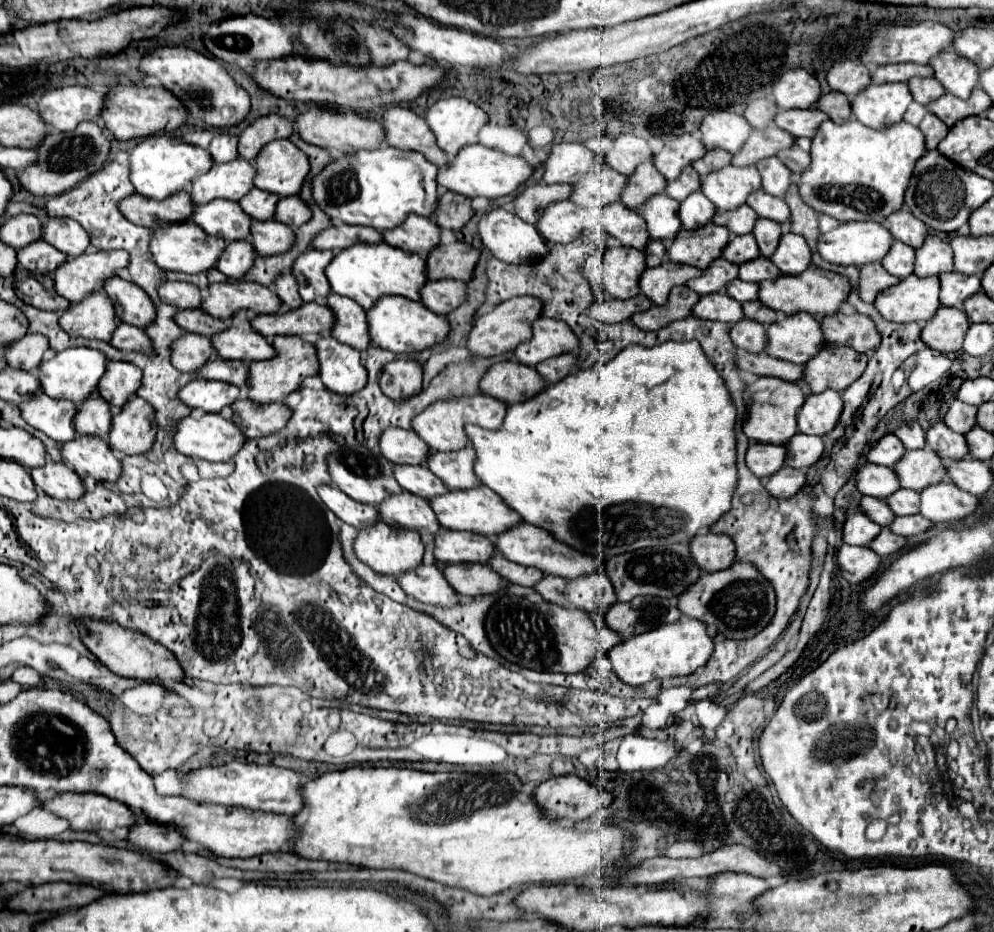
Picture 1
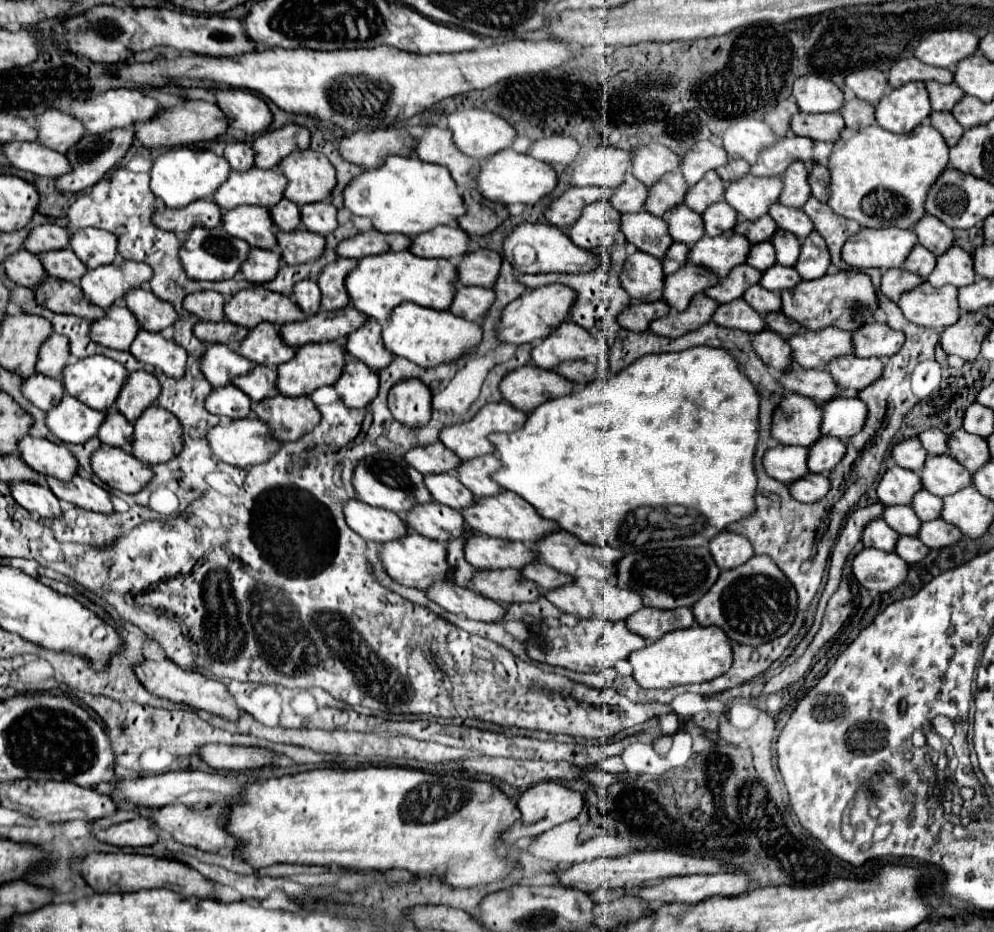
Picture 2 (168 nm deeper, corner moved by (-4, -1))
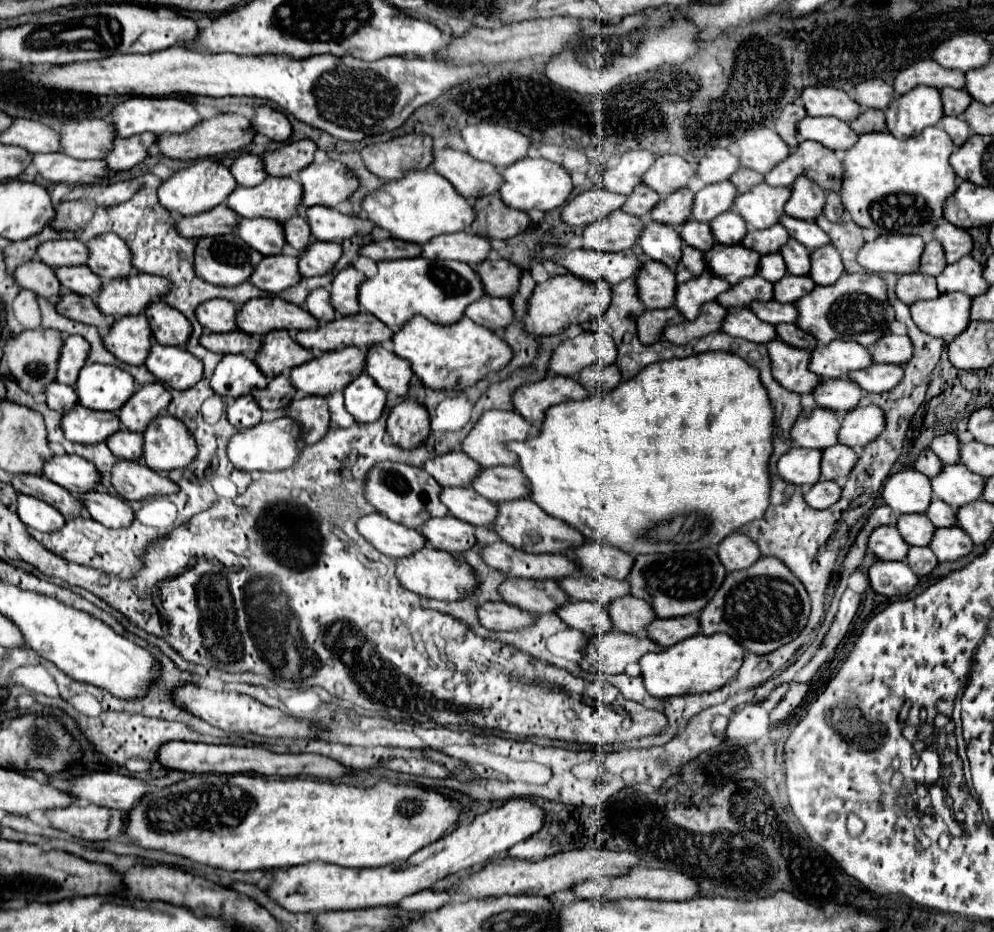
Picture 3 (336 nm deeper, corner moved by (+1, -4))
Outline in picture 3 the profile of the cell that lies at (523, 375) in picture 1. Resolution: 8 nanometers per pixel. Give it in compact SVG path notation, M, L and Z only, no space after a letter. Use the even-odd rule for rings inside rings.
M547 375L543 381L519 387L513 395L513 403L519 415L539 425L549 407L569 401L569 399L581 401L587 397L591 397L591 393L577 379L561 377L561 375L553 375L553 377Z

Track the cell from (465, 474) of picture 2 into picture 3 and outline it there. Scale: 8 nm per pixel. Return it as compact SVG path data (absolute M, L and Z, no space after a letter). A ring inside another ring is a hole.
M519 467L481 469L473 481L473 489L493 503L507 503L529 497L529 489L525 489L525 475L521 475Z

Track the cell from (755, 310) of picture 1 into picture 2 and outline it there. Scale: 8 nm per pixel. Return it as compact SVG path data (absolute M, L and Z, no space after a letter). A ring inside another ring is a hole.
M770 312L770 314L766 314L764 316L764 322L766 322L766 326L772 330L772 332L778 332L780 336L784 336L784 338L788 338L788 336L792 336L794 332L798 332L798 322L794 322L792 318L788 318L788 316L784 316L782 312Z

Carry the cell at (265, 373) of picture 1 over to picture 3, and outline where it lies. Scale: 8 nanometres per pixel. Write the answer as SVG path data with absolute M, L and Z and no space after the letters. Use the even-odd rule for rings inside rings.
M345 347L339 351L327 351L309 363L303 363L291 371L295 389L305 395L329 395L343 391L357 373L365 369L365 353L357 347Z

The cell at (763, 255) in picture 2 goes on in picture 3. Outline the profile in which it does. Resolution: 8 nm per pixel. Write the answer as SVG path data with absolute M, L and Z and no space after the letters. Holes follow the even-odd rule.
M771 253L771 255L763 255L761 257L761 263L759 263L759 271L757 275L765 277L767 281L775 283L779 281L781 277L787 275L787 267L785 267L785 261L779 253Z

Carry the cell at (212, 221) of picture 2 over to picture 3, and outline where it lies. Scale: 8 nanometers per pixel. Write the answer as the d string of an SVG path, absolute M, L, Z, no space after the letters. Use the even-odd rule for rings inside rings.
M225 203L217 205L211 211L205 211L201 215L193 215L193 217L179 217L177 219L177 231L183 237L213 237L213 235L221 235L221 233L233 233L237 229L237 221L241 221L241 217L237 217L237 213L233 213L233 209L229 209Z

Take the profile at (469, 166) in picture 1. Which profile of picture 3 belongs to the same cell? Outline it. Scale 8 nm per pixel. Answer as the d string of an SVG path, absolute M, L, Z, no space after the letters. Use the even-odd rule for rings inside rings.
M527 157L527 159L521 159L521 161L509 165L503 171L503 185L499 189L499 197L505 201L505 205L509 205L513 209L551 211L555 207L561 207L569 199L571 191L573 191L573 181L563 165L547 161L547 159Z

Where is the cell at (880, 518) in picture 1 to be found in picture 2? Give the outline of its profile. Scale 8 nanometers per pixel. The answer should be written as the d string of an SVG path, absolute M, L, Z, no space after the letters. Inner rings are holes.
M886 506L882 512L882 520L888 522L888 526L898 534L908 536L914 536L922 524L910 506Z

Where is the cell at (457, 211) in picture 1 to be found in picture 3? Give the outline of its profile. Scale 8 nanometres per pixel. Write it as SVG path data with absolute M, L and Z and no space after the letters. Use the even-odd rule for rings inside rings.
M491 195L481 197L475 203L475 213L477 219L471 225L471 231L481 237L511 239L531 227L531 219L525 211L505 207L505 203L497 195L493 195L493 201Z

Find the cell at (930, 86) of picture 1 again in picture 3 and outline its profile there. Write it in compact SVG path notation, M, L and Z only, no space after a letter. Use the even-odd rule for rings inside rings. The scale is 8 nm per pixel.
M945 87L941 89L941 95L943 95L943 105L945 105L945 115L953 115L953 117L961 117L973 101L969 93L965 93L965 89Z

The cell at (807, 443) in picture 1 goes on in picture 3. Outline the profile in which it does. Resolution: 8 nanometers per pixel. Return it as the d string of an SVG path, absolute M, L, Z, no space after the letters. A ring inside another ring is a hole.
M833 445L823 451L823 463L821 463L821 477L823 479L839 479L847 477L853 471L853 465L857 465L857 453L851 447L845 445Z

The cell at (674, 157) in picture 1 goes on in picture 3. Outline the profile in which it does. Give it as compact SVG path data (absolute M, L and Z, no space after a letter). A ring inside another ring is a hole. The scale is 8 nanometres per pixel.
M713 147L699 161L697 175L705 183L719 183L719 181L727 181L737 169L741 169L741 163L739 163L737 155L733 155L727 149Z

